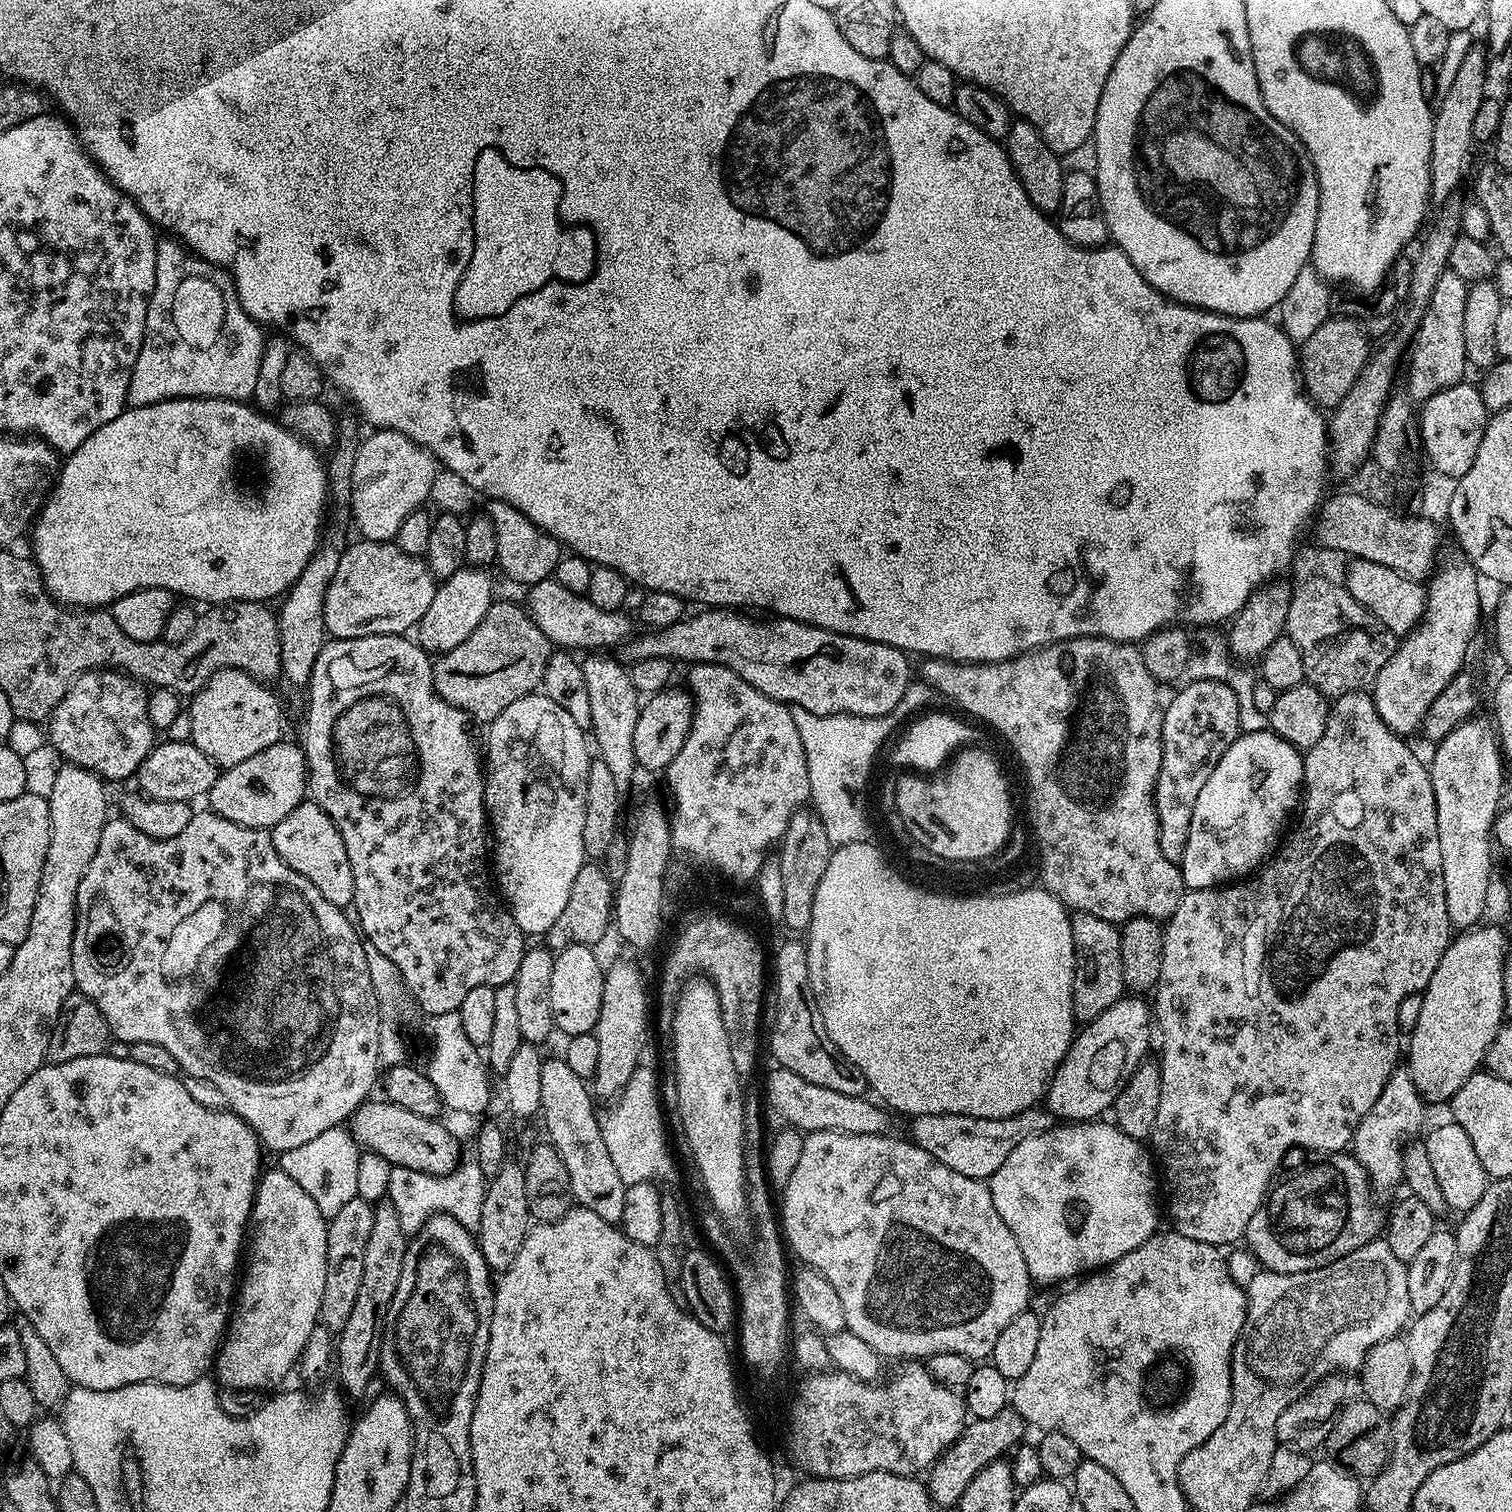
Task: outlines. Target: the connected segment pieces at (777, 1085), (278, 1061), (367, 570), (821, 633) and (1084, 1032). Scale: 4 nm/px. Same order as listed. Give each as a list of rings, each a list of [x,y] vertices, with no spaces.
[[[779,1066],[773,1069],[762,1092],[766,1097],[767,1107],[769,1104],[773,1114],[778,1119],[785,1120],[784,1124],[789,1129],[799,1130],[804,1134],[818,1130],[834,1130],[842,1134],[870,1136],[882,1136],[893,1131],[891,1129],[893,1117],[875,1099],[868,1100],[867,1095],[838,1094],[838,1090],[826,1090],[826,1086],[814,1086],[814,1082],[806,1082],[806,1078],[798,1078],[794,1070],[786,1070]]]
[[[205,810],[197,811],[190,818],[190,826],[186,826],[182,834],[159,840],[142,834],[142,830],[126,819],[112,818],[104,825],[94,862],[90,862],[76,895],[76,929],[72,939],[75,991],[97,1004],[108,1023],[109,1033],[119,1043],[154,1042],[174,1054],[181,1073],[189,1072],[196,1080],[213,1084],[228,1099],[227,1107],[256,1131],[257,1138],[267,1151],[269,1148],[273,1154],[279,1154],[295,1150],[297,1146],[318,1138],[318,1134],[351,1121],[361,1104],[373,1095],[372,1087],[375,1084],[377,1087],[382,1072],[380,1005],[375,998],[378,984],[372,981],[369,949],[357,925],[350,916],[348,921],[346,913],[343,907],[328,902],[309,878],[292,869],[279,856],[271,831],[247,828],[219,816],[217,812]]]
[[[359,539],[344,549],[338,572],[324,599],[323,618],[333,639],[403,635],[419,625],[438,582],[421,557],[406,554],[393,541]]]
[[[709,607],[707,610],[700,610],[697,616],[692,614],[685,615],[684,619],[674,622],[674,626],[666,626],[660,629],[646,630],[645,633],[631,637],[621,649],[621,657],[630,664],[638,661],[645,661],[646,658],[666,657],[673,662],[682,660],[685,664],[702,663],[702,664],[721,664],[730,670],[734,670],[734,674],[741,676],[746,682],[750,682],[750,686],[754,686],[754,690],[758,690],[762,694],[766,694],[770,698],[774,698],[779,704],[795,706],[797,708],[805,708],[810,710],[810,714],[818,714],[819,716],[833,716],[834,714],[850,714],[851,716],[885,716],[890,714],[902,700],[902,696],[906,694],[908,684],[914,680],[914,668],[908,665],[910,660],[909,653],[903,652],[901,648],[895,648],[889,644],[875,644],[869,640],[863,640],[857,636],[843,636],[837,632],[831,632],[825,628],[815,628],[809,624],[803,624],[797,620],[787,618],[764,618],[768,620],[755,620],[752,615],[745,614],[740,610],[729,610],[727,608]]]
[[[1136,994],[1125,995],[1114,1006],[1110,1006],[1098,1018],[1087,1021],[1077,1031],[1070,1050],[1066,1058],[1058,1066],[1058,1070],[1052,1075],[1052,1080],[1048,1084],[1046,1093],[1046,1107],[1053,1117],[1059,1118],[1064,1122],[1092,1122],[1104,1111],[1111,1109],[1116,1103],[1118,1094],[1130,1082],[1134,1070],[1140,1064],[1145,1063],[1148,1052],[1148,1039],[1153,1039],[1154,1032],[1148,1029],[1150,1024],[1150,1004],[1147,999],[1141,998]]]

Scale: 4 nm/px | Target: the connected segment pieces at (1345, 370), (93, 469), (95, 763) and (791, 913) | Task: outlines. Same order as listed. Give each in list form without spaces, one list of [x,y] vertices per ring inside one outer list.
[[[1333,315],[1298,348],[1302,387],[1308,393],[1308,399],[1320,410],[1331,410],[1340,405],[1342,398],[1350,394],[1354,382],[1358,382],[1358,374],[1362,374],[1370,355],[1370,337],[1364,331],[1364,325],[1349,316]]]
[[[186,396],[183,398],[169,398],[167,400],[159,400],[156,404],[147,404],[141,408],[125,407],[124,413],[118,418],[114,418],[114,422],[106,422],[106,426],[102,426],[98,430],[94,430],[94,434],[90,434],[90,438],[86,438],[86,442],[82,442],[82,446],[78,446],[74,451],[67,453],[66,459],[63,461],[60,475],[56,477],[56,483],[53,484],[51,492],[48,493],[48,499],[44,501],[44,506],[37,516],[34,527],[31,529],[30,537],[36,543],[36,553],[34,559],[40,566],[40,572],[44,576],[44,584],[49,592],[65,606],[75,606],[77,608],[104,608],[111,605],[113,600],[122,598],[126,594],[130,594],[139,588],[165,588],[174,594],[182,595],[189,601],[205,600],[205,605],[215,606],[218,604],[231,604],[234,600],[258,600],[261,602],[272,602],[272,599],[283,597],[291,588],[292,583],[296,581],[302,574],[302,570],[306,570],[306,564],[310,562],[310,558],[316,553],[316,549],[322,543],[322,525],[326,520],[326,509],[330,504],[328,494],[328,469],[325,461],[306,439],[301,439],[291,428],[285,428],[279,419],[273,418],[271,415],[265,414],[263,411],[257,410],[251,403],[241,402],[239,400],[215,400],[209,396]]]
[[[117,669],[84,672],[49,716],[49,741],[67,763],[88,768],[105,781],[133,777],[158,738],[149,714],[148,694],[143,681]]]
[[[801,810],[797,812],[778,848],[785,903],[782,924],[793,928],[796,931],[793,933],[803,933],[812,924],[814,896],[818,890],[818,884],[822,882],[822,874],[826,874],[826,866],[830,862],[833,851],[834,846],[830,842],[830,838],[826,838],[826,830],[815,811]]]

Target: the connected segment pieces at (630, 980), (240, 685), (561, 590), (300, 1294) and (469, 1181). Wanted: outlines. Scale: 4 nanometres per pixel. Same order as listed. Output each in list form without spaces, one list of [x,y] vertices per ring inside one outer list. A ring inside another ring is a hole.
[[[616,960],[612,965],[607,965],[602,1006],[594,1029],[594,1035],[598,1038],[598,1070],[592,1080],[592,1090],[597,1099],[617,1099],[640,1066],[650,1032],[649,1014],[648,988],[644,985],[639,966],[632,960]]]
[[[223,668],[213,674],[191,697],[192,705],[186,711],[191,717],[193,736],[191,744],[202,754],[210,757],[213,764],[221,769],[232,768],[238,762],[246,762],[246,758],[254,758],[266,746],[274,746],[285,735],[284,712],[280,709],[280,700],[271,692],[269,685],[256,679],[240,668]]]
[[[554,578],[531,585],[527,592],[528,613],[532,615],[534,622],[546,634],[548,640],[561,649],[612,650],[615,644],[623,645],[633,635],[632,620],[627,616],[627,611],[602,610],[594,606],[594,602],[590,602],[587,595],[566,590],[566,586],[562,586]]]
[[[273,1170],[273,1172],[265,1171],[261,1175],[260,1180],[256,1184],[256,1197],[252,1203],[252,1215],[250,1217],[250,1248],[252,1244],[252,1257],[249,1258],[248,1273],[243,1273],[242,1283],[239,1285],[238,1291],[234,1296],[234,1307],[230,1313],[228,1327],[225,1331],[223,1341],[220,1345],[220,1351],[216,1353],[214,1361],[214,1376],[225,1389],[231,1390],[241,1388],[247,1392],[263,1393],[264,1388],[279,1389],[284,1379],[288,1376],[288,1371],[293,1371],[294,1365],[299,1361],[302,1350],[306,1346],[306,1338],[310,1338],[310,1334],[318,1327],[320,1319],[320,1303],[322,1302],[322,1290],[326,1286],[326,1234],[328,1233],[328,1220],[318,1210],[318,1206],[314,1206],[314,1198],[310,1198],[310,1194],[306,1194],[306,1190],[302,1190],[302,1186],[298,1186],[298,1182],[294,1182],[294,1178],[290,1178],[290,1174]]]
[[[463,1157],[450,1175],[426,1175],[421,1171],[396,1165],[393,1165],[388,1172],[386,1198],[398,1212],[398,1220],[405,1235],[415,1235],[418,1229],[435,1215],[447,1215],[455,1218],[459,1224],[469,1230],[477,1229],[487,1185],[475,1157]]]

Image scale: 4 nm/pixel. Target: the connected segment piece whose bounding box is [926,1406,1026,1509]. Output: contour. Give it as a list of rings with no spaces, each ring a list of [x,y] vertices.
[[[1010,1406],[994,1414],[994,1418],[989,1420],[972,1420],[965,1427],[959,1440],[932,1465],[927,1473],[926,1487],[933,1505],[937,1509],[955,1509],[960,1503],[962,1494],[966,1494],[966,1486],[970,1486],[972,1479],[990,1462],[1007,1457],[1025,1439],[1024,1431],[1026,1431],[1024,1420]]]

